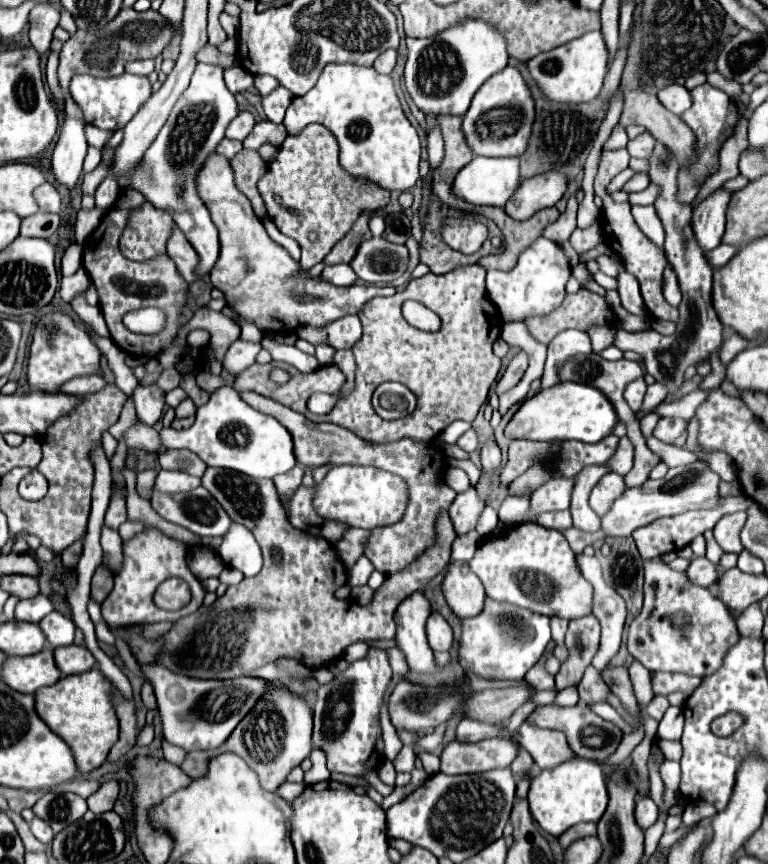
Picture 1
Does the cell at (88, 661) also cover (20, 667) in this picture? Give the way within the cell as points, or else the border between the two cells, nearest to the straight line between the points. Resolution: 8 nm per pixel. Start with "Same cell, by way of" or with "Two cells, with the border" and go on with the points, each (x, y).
Two cells, with the border (54, 649), (55, 664), (57, 665), (57, 668), (59, 668), (59, 670), (61, 671), (62, 676)

